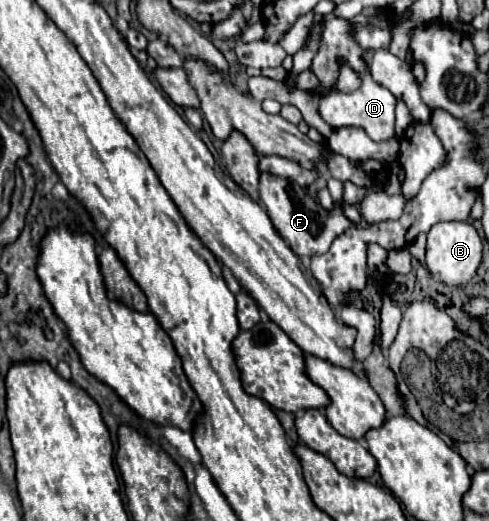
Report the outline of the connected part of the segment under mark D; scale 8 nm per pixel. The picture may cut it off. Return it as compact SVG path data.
M365 72L361 76L361 86L355 92L347 94L347 92L331 90L325 96L321 96L319 112L331 128L363 128L371 140L383 142L395 136L395 104L397 98L387 88L377 84L369 76L369 72Z

